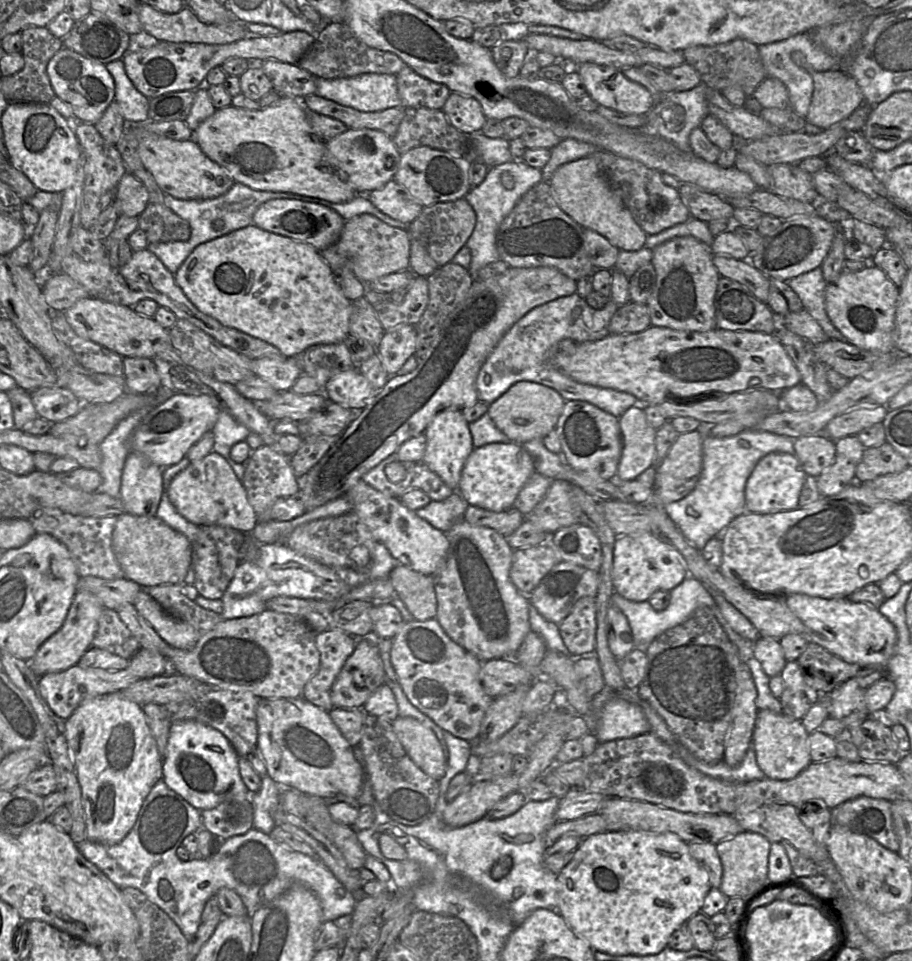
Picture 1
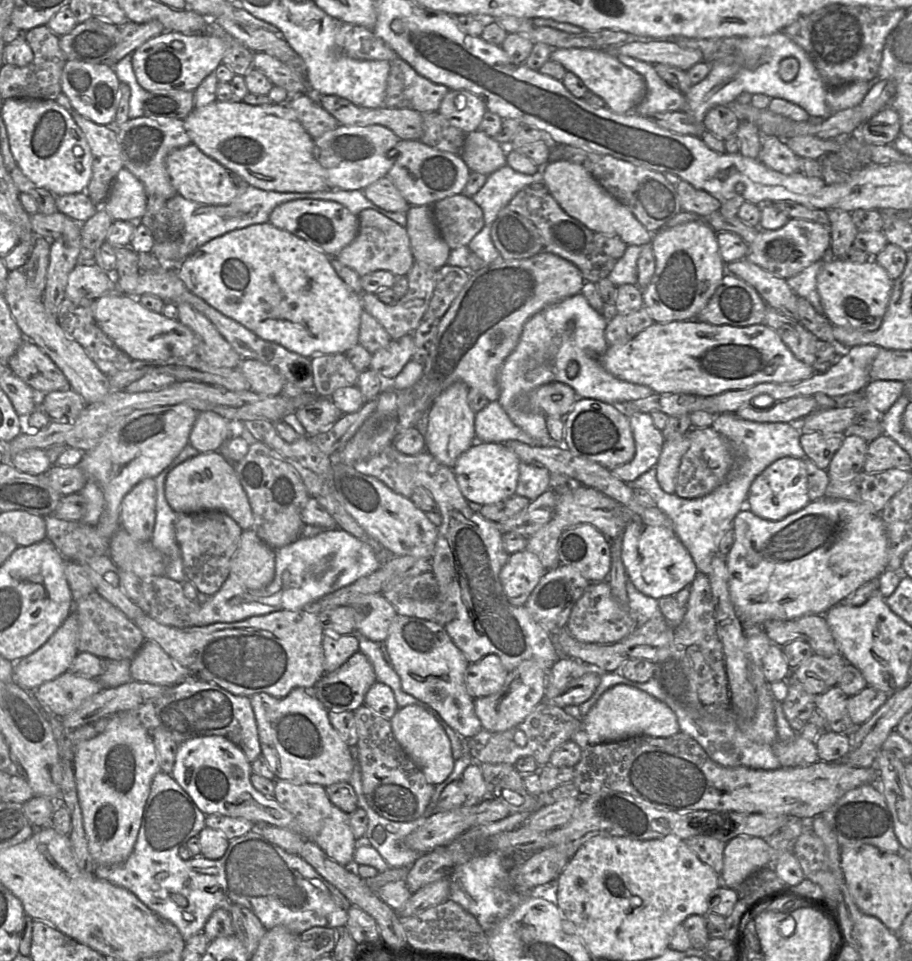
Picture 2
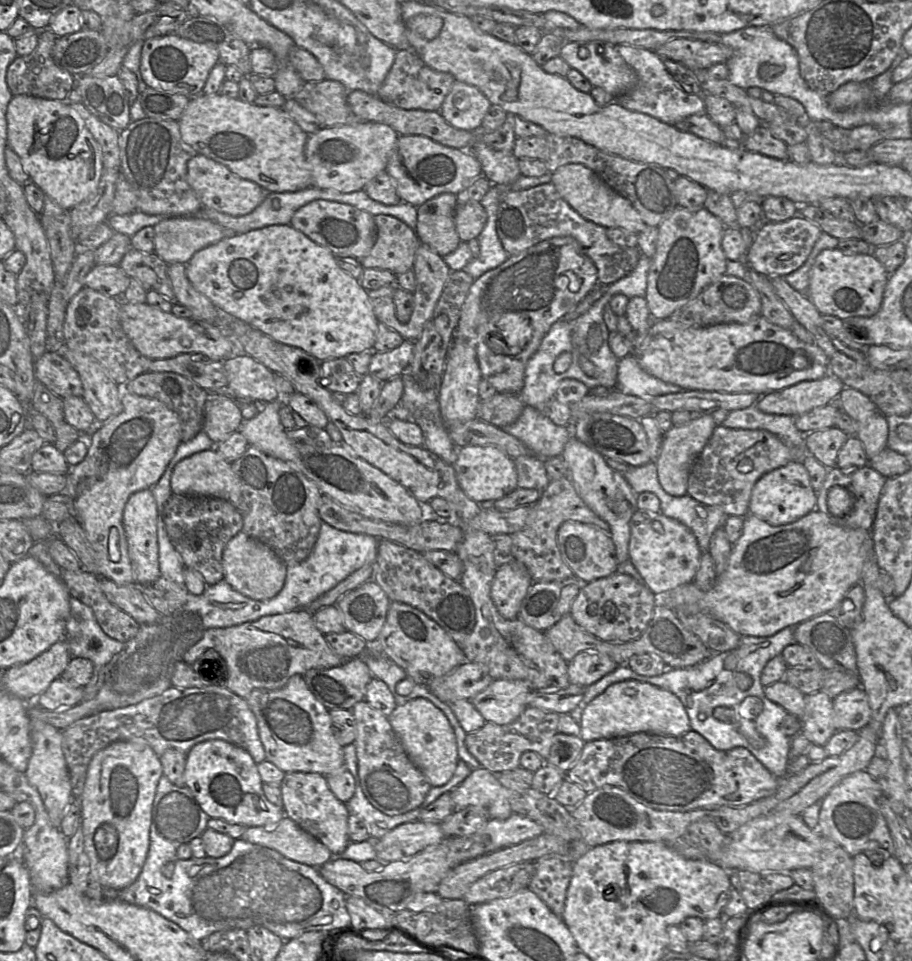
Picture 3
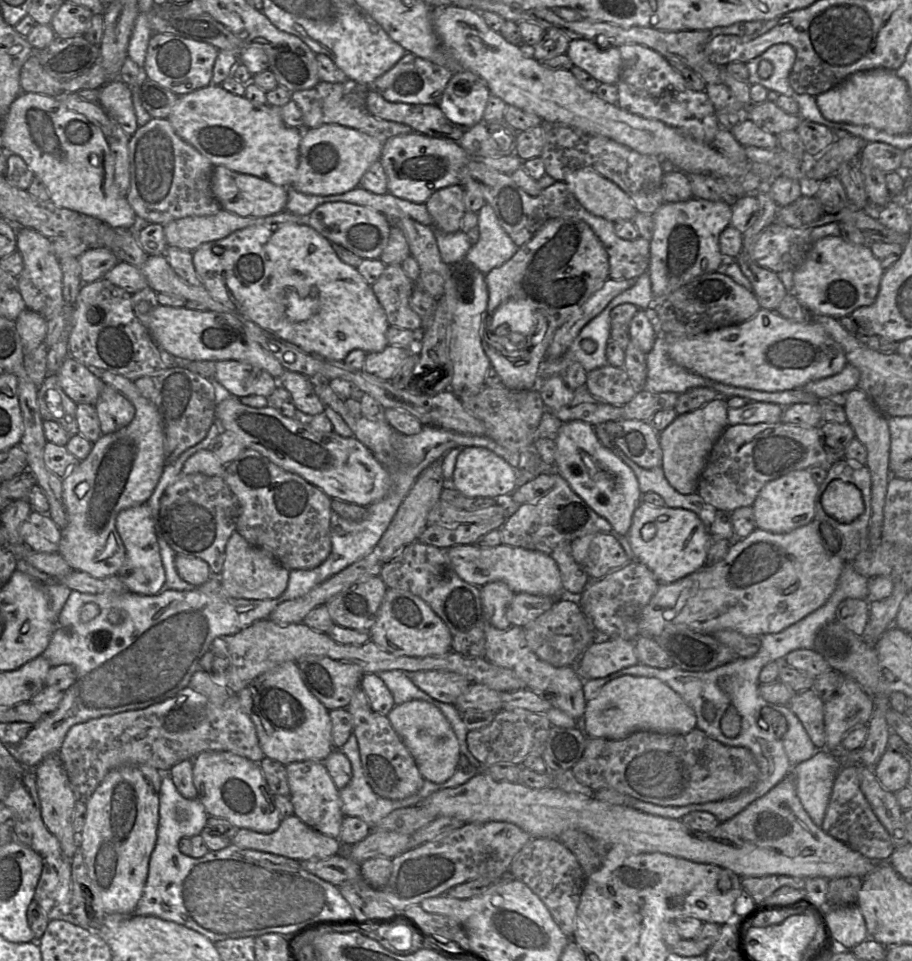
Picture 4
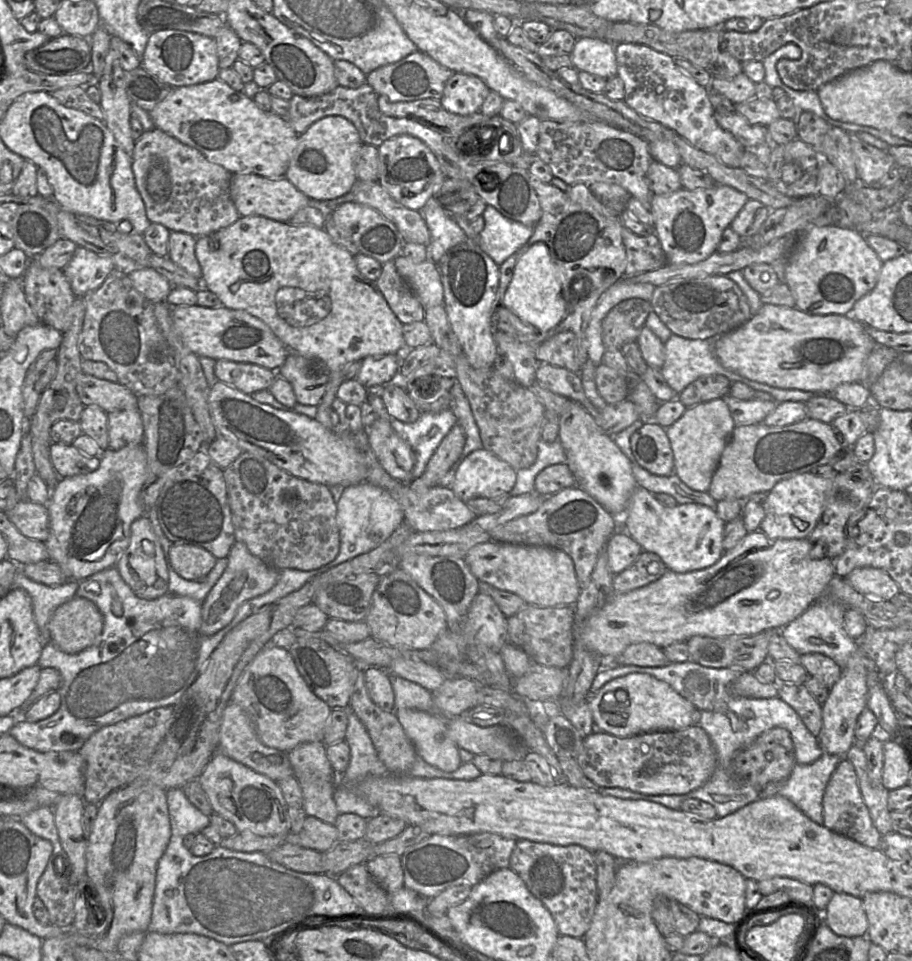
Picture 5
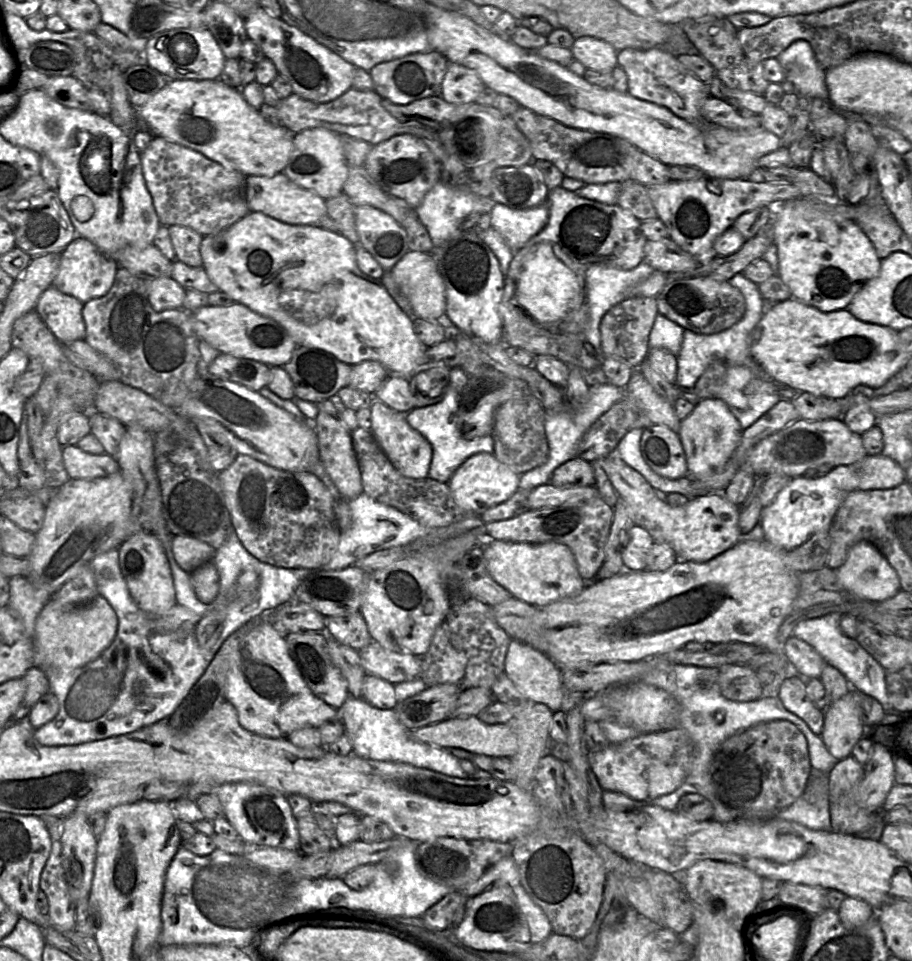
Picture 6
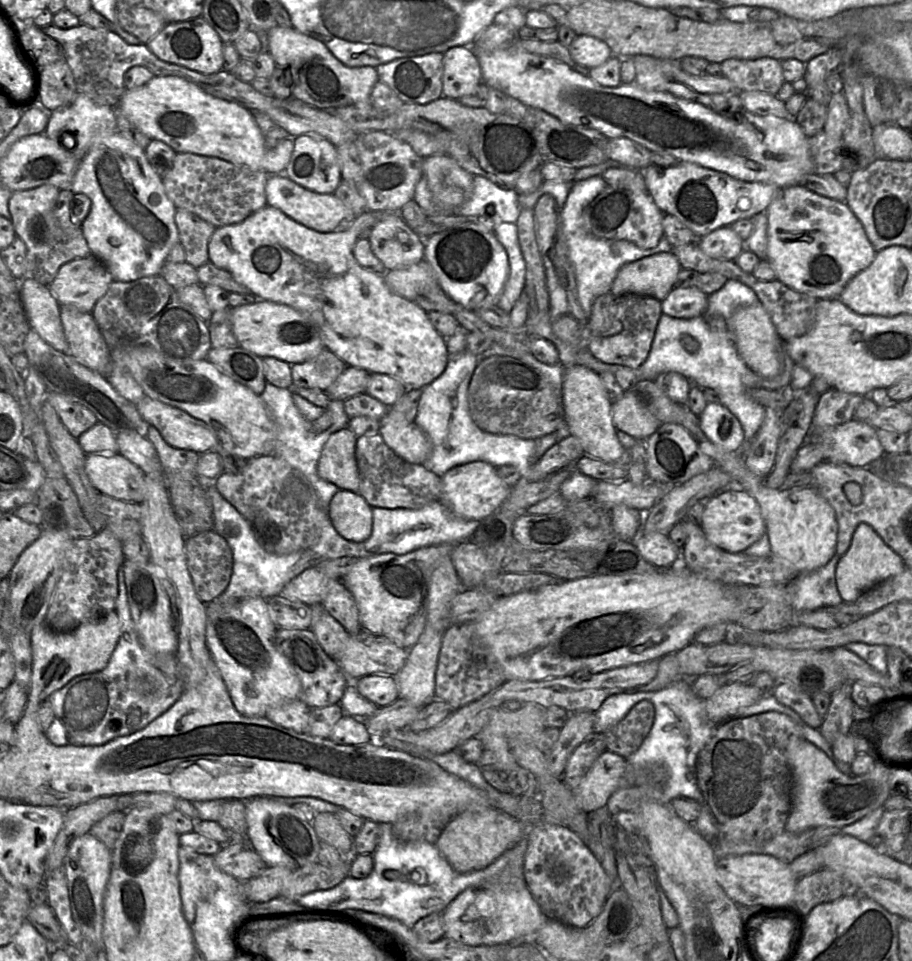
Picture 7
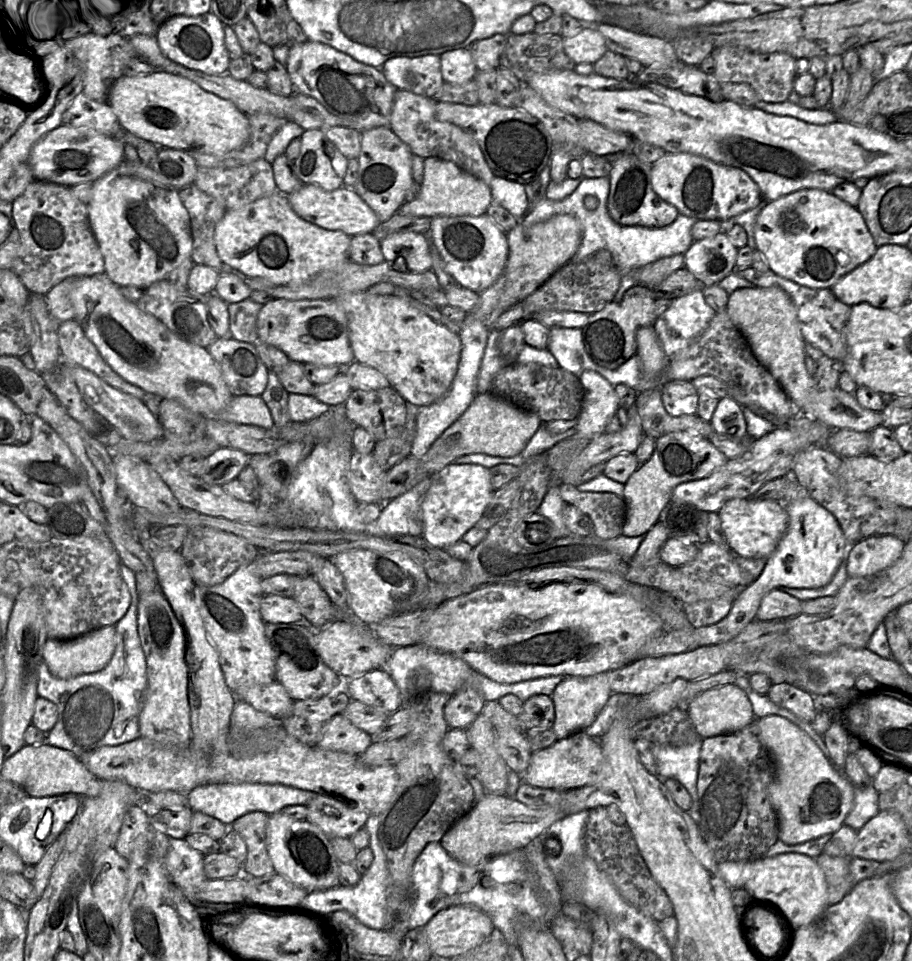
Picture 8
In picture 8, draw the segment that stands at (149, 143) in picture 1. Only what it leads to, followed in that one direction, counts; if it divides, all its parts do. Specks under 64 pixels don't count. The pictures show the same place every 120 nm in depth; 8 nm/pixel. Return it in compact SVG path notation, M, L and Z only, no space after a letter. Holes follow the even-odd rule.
M303 184L288 195L293 211L302 219L327 230L340 230L350 237L372 233L380 224L373 209L355 192L354 189L341 186L326 191L314 184Z

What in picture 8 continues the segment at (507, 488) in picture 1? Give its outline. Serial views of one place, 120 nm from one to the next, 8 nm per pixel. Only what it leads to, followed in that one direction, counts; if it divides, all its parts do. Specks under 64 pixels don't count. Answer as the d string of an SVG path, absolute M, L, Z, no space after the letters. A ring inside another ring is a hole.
M450 463L427 479L430 486L420 507L423 536L433 547L445 550L474 527L488 506L494 492L490 472L477 464Z

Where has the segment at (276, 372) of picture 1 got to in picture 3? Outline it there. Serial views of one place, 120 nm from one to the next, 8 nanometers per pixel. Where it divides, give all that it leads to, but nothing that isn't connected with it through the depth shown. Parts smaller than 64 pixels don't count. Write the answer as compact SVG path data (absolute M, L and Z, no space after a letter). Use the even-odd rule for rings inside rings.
M234 354L223 360L223 364L228 378L226 392L234 399L255 403L280 399L274 373L251 356Z

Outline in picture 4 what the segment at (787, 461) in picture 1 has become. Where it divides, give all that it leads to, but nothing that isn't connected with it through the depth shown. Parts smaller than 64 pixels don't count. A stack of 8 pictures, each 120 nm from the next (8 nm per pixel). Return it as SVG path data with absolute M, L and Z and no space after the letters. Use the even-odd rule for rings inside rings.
M807 469L792 471L768 482L752 505L756 527L771 533L784 534L809 524L815 518L819 487Z

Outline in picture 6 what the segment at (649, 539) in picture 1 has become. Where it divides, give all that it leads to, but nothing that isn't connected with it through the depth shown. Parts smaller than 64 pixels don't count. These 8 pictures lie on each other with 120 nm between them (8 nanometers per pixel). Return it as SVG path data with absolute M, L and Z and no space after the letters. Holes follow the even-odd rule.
M617 448L601 460L601 467L619 498L631 507L635 526L646 529L655 543L669 544L677 560L704 563L723 554L741 540L738 525L740 506L729 502L722 492L701 494L681 506L671 506L620 457Z

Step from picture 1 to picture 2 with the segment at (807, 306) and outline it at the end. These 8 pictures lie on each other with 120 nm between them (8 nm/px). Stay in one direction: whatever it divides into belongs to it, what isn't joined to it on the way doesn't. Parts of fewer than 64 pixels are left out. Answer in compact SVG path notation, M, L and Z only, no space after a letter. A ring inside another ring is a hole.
M829 247L824 257L807 268L799 274L790 277L786 280L791 290L798 296L807 300L815 311L819 314L824 314L821 304L820 296L817 291L817 276L822 270L823 266L834 258L831 248Z

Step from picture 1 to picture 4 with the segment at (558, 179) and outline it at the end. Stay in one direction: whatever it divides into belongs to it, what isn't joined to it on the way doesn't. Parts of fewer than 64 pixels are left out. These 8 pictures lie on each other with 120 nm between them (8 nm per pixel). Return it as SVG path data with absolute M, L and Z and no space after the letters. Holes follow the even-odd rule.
M592 168L569 174L563 181L591 214L611 222L633 220L638 212L630 197L615 183Z

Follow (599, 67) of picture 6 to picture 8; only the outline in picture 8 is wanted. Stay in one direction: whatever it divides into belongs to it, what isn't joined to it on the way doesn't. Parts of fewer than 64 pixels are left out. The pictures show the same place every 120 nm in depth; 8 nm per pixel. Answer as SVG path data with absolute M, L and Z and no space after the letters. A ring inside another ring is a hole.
M585 25L577 35L563 38L563 45L576 63L594 64L608 50L604 36L594 25Z

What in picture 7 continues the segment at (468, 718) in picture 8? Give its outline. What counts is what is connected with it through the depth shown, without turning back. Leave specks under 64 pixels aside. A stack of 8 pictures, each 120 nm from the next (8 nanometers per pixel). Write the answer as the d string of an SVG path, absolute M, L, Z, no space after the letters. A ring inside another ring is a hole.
M473 621L450 625L444 632L435 675L435 698L458 710L499 688L507 679L490 649L474 631Z

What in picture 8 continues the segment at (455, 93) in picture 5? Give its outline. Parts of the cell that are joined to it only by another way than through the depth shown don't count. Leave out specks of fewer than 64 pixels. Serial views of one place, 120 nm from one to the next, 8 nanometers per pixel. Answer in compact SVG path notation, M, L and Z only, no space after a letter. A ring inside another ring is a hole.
M459 48L440 55L443 80L463 84L473 80L478 72L469 48Z

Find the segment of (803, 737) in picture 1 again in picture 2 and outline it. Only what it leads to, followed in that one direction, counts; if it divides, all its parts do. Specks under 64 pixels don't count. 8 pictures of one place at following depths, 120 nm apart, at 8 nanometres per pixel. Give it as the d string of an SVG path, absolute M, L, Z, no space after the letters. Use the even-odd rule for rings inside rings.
M799 735L790 743L777 740L773 752L783 768L810 765L819 760L815 743Z

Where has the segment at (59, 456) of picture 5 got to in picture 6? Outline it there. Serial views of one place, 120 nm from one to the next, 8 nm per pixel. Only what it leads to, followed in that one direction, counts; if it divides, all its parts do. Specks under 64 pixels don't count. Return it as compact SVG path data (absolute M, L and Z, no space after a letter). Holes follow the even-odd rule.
M76 445L62 448L64 467L70 479L95 479L119 471L119 464L112 455L93 455L82 451Z

